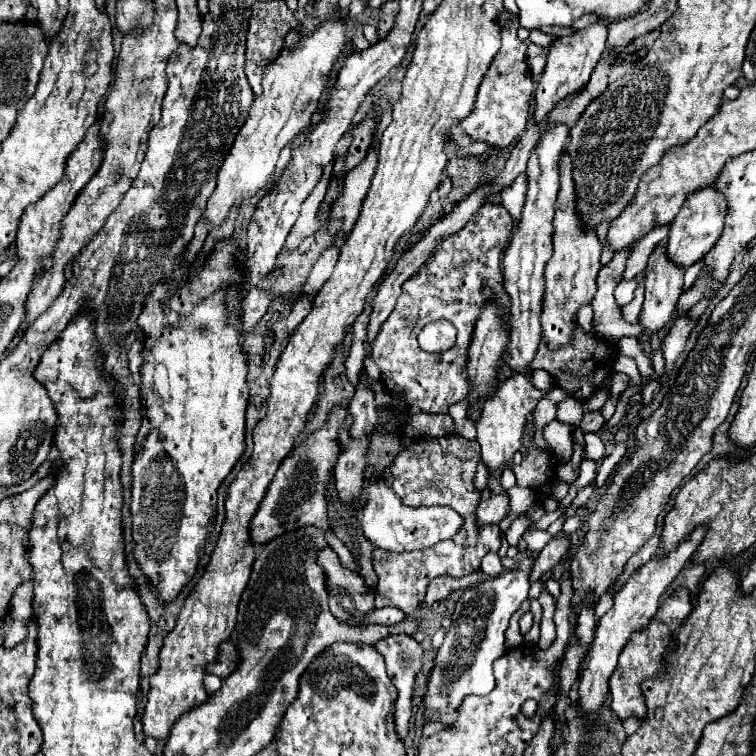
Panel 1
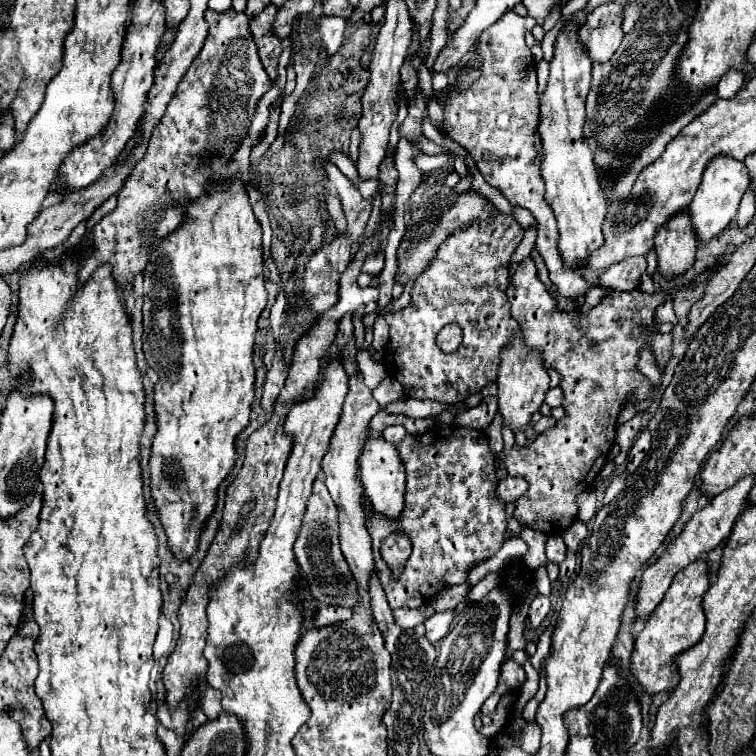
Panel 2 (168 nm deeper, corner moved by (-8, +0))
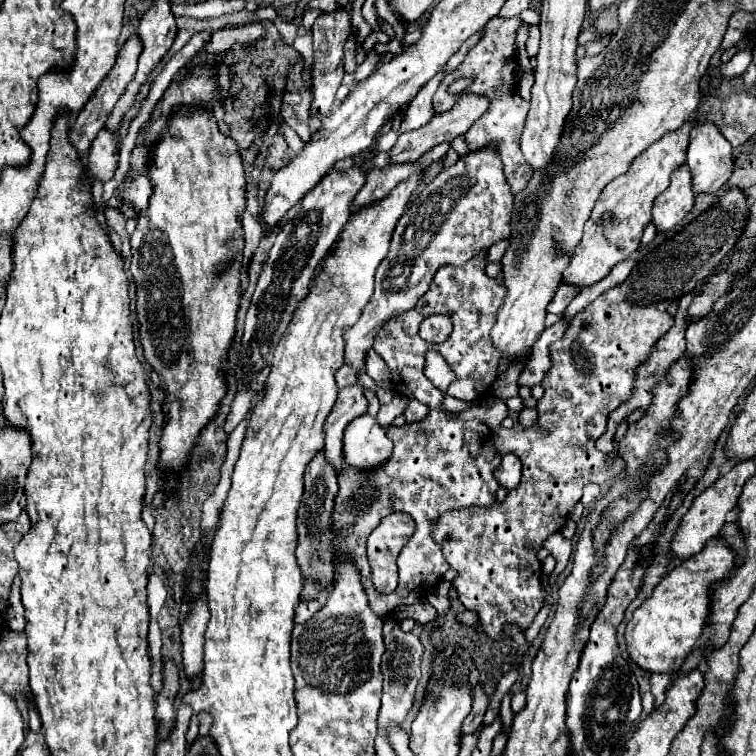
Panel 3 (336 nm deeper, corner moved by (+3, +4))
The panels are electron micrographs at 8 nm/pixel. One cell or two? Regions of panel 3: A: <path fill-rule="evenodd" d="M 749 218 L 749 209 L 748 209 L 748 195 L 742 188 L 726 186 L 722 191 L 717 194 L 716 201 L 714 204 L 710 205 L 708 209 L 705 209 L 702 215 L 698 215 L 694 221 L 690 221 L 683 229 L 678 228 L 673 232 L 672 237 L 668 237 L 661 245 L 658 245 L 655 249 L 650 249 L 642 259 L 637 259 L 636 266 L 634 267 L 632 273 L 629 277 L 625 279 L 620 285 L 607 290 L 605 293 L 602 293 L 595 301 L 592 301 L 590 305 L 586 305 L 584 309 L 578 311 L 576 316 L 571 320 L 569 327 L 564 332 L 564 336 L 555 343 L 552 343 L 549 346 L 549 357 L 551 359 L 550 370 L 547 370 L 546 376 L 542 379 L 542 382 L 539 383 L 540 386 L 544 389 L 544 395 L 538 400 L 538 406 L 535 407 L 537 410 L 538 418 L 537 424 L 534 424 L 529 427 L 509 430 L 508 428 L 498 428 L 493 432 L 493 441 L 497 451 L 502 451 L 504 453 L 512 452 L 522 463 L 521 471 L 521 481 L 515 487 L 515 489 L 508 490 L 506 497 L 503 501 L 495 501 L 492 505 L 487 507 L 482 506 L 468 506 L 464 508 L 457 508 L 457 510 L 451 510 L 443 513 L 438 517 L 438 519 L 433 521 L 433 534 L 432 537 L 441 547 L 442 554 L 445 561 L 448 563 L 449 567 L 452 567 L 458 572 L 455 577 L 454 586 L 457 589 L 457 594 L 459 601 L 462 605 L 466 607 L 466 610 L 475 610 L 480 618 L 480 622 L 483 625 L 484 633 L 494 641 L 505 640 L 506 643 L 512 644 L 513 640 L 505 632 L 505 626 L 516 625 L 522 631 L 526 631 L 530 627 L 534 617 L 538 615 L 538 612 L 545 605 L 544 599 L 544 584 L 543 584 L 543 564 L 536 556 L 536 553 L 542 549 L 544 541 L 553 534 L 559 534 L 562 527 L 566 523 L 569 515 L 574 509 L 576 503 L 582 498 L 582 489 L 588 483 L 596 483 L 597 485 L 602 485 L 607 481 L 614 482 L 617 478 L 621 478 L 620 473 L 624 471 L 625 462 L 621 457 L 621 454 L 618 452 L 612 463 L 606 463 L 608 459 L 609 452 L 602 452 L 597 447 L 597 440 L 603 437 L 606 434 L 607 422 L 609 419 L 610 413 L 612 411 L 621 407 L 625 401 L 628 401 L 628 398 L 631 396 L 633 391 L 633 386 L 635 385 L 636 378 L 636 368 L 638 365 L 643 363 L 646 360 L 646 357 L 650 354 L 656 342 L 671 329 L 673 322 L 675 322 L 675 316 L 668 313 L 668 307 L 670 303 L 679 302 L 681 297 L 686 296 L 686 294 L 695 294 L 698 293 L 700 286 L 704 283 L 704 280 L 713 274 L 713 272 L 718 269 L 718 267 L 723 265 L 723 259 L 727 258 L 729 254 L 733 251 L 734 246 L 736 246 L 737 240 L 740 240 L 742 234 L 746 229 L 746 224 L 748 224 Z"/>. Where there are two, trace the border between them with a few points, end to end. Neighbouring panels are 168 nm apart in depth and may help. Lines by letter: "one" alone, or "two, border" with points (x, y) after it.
A: one

